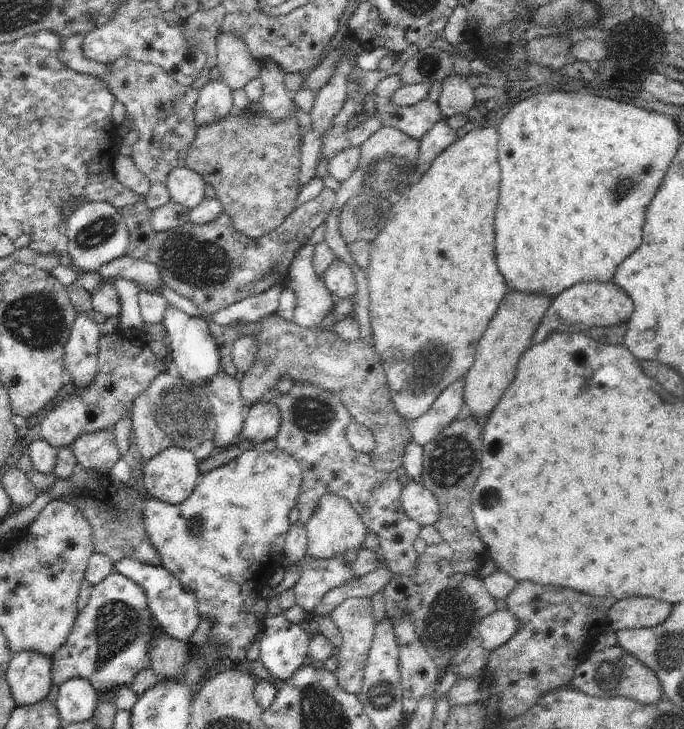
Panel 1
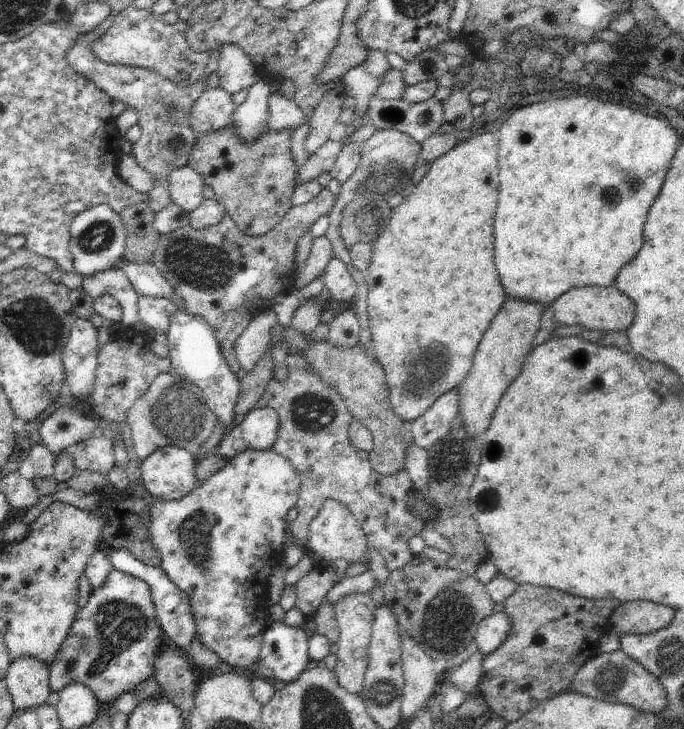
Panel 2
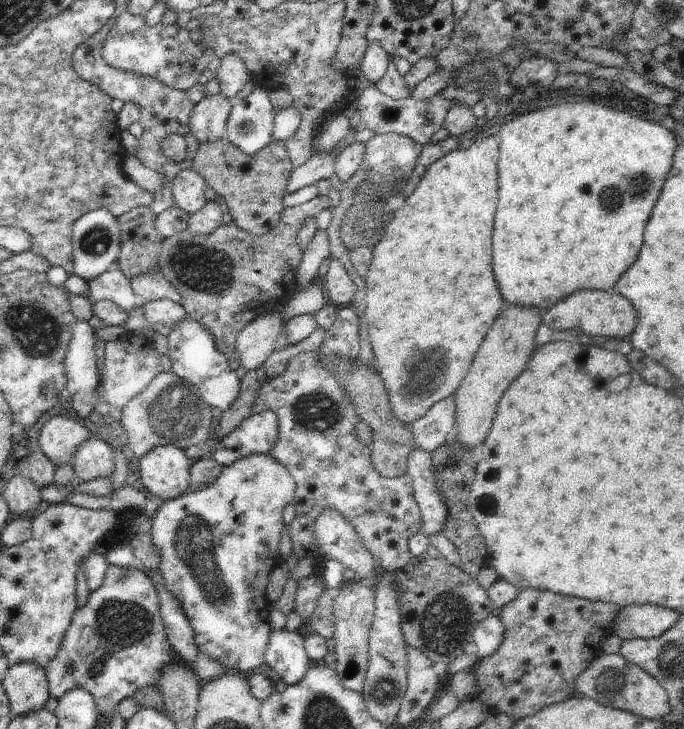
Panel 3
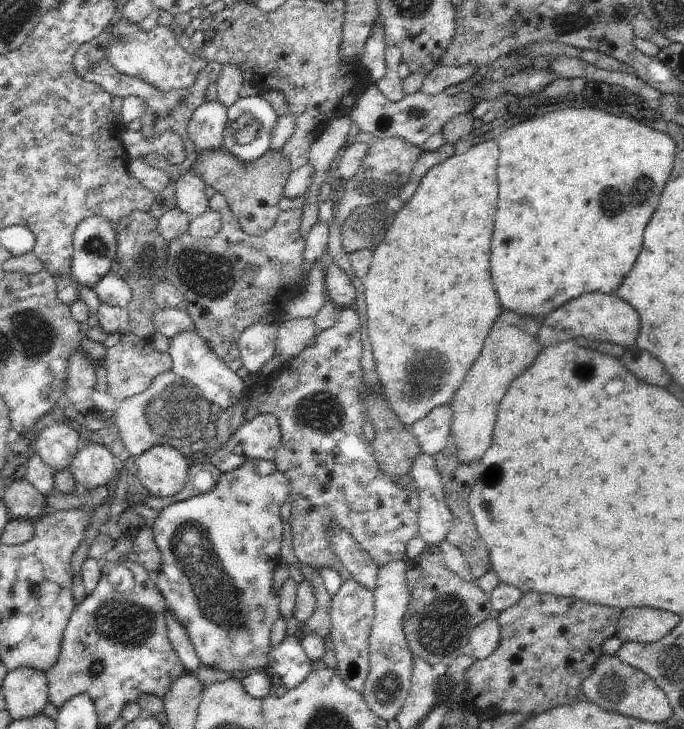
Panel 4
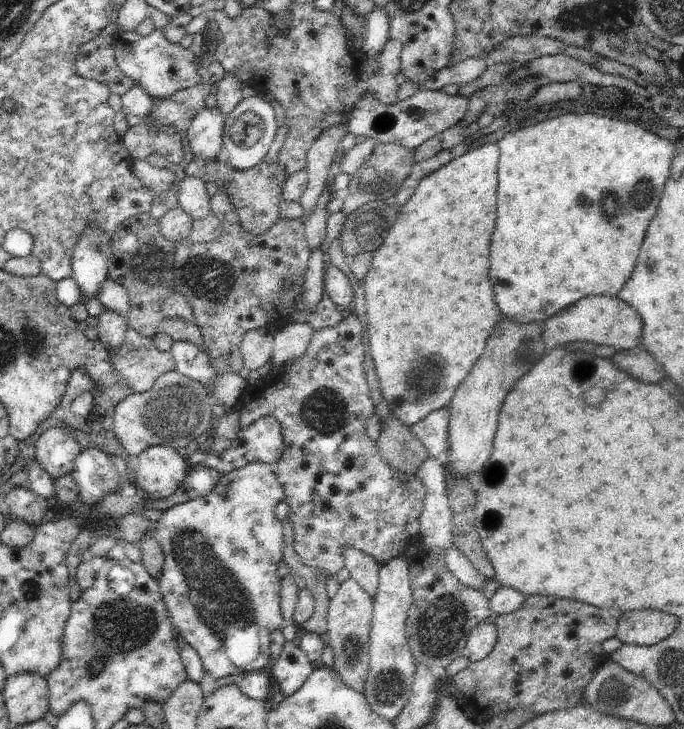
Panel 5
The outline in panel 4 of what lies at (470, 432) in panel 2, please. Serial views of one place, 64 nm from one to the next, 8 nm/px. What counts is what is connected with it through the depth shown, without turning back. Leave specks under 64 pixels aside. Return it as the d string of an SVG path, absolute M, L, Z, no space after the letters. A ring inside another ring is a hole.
M502 311L490 334L486 337L480 356L474 361L469 373L454 393L452 400L450 448L463 465L470 465L481 458L492 442L492 430L503 396L516 378L538 358L543 346L539 342L539 325L532 318L519 317L516 313Z

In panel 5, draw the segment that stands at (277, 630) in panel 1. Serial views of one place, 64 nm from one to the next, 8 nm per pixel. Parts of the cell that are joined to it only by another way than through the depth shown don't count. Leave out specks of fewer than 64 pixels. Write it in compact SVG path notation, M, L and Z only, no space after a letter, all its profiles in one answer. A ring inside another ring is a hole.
M285 641L281 655L272 662L274 664L270 674L286 697L300 690L314 670L304 651L297 645L297 641Z

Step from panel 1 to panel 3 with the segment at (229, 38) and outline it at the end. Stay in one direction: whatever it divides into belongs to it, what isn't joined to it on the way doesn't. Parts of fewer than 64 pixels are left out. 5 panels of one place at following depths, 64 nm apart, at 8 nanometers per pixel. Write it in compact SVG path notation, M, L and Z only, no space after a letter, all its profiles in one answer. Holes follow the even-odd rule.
M237 54L226 55L221 60L216 79L220 92L228 99L235 102L236 94L242 90L246 82L254 80L244 62Z

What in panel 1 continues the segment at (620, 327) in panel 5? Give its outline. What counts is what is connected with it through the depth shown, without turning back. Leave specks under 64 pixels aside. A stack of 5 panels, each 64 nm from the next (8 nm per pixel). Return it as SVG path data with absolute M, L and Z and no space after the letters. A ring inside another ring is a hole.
M613 280L606 284L598 281L575 284L551 300L532 337L531 346L544 342L550 334L557 332L558 328L569 324L570 326L585 324L587 330L594 326L620 326L624 322L629 322L633 310L632 298L626 296L625 290L622 290Z

